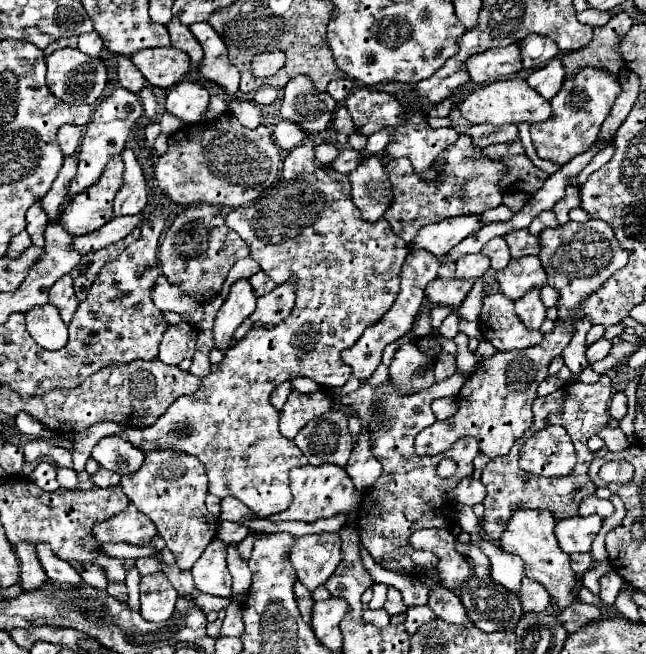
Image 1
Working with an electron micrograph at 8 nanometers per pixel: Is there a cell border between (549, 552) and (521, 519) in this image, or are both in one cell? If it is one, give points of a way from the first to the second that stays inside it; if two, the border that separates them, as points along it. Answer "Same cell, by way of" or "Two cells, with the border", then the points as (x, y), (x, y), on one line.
Same cell, by way of (527, 535)

